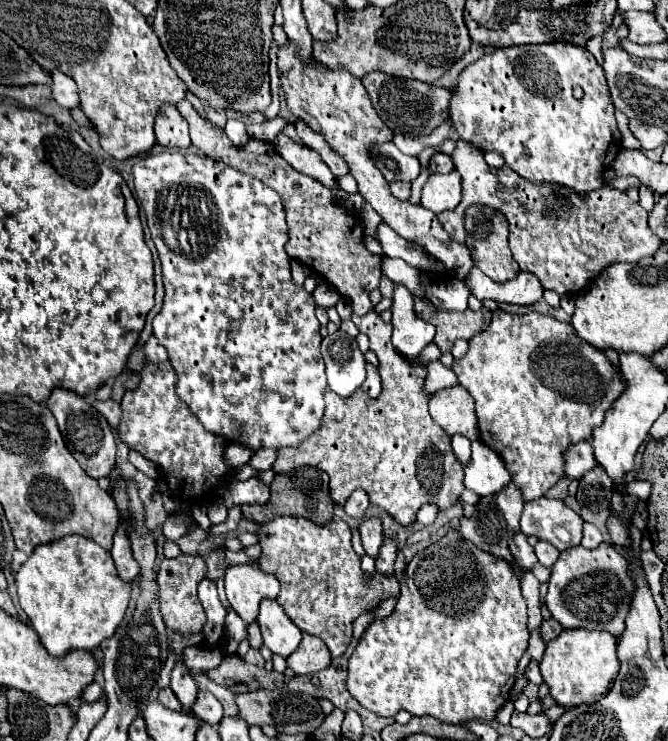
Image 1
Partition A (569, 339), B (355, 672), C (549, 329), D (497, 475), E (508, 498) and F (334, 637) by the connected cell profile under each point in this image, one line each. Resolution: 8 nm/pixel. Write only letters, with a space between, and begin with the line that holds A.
A C
B
D
E
F

